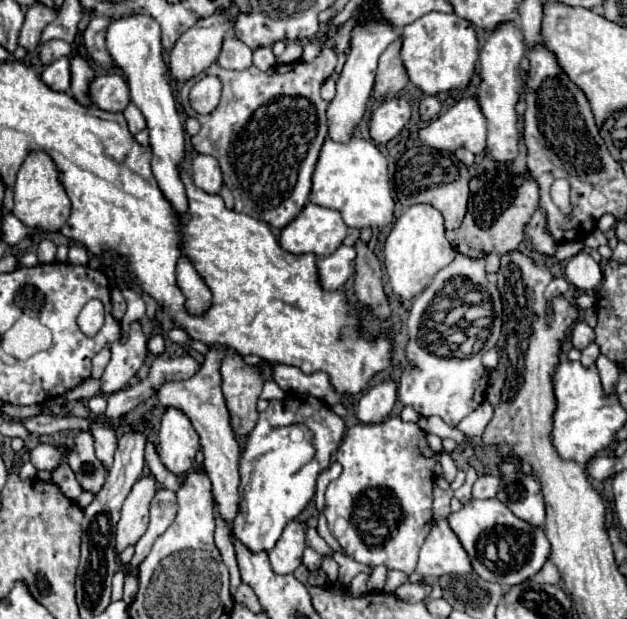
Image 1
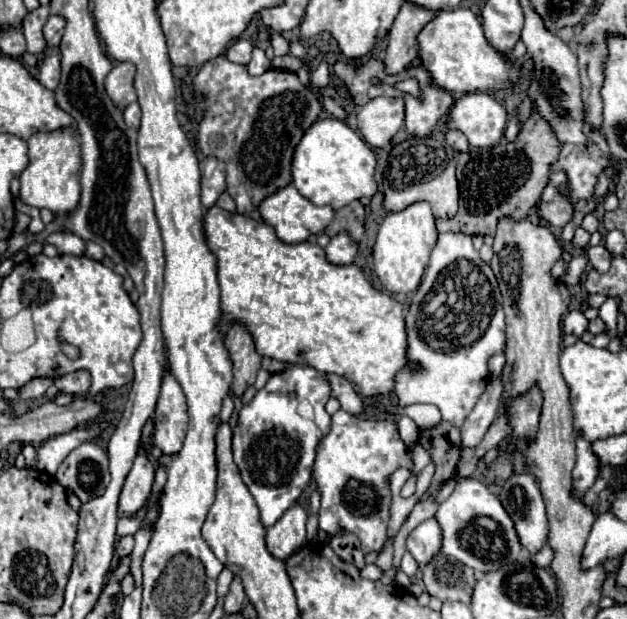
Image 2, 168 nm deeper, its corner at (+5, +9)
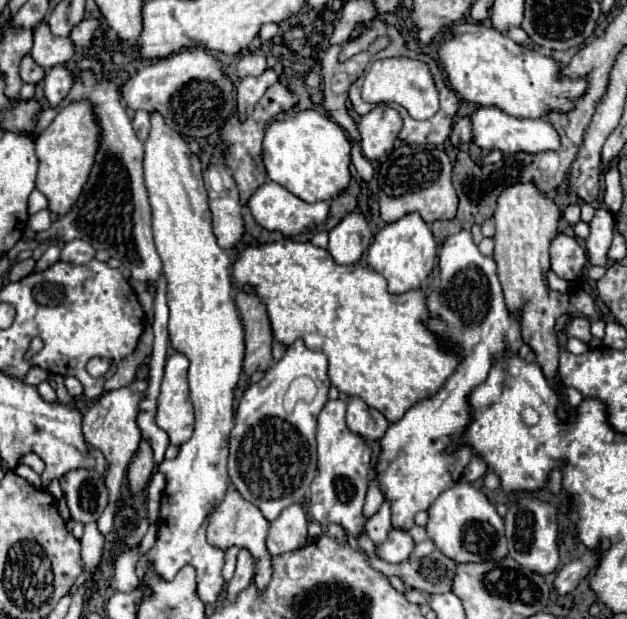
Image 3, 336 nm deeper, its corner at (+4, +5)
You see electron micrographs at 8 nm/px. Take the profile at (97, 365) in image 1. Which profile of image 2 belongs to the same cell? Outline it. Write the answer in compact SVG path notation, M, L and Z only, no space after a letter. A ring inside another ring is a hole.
M72 372L72 374L64 374L60 378L54 380L54 384L58 386L60 392L70 394L70 396L84 396L90 388L90 374L86 372Z

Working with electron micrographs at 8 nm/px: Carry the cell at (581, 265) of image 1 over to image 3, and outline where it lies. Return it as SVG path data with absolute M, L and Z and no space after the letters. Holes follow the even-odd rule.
M557 234L557 238L551 242L551 270L559 278L577 284L585 264L587 264L587 254L583 246L573 236Z

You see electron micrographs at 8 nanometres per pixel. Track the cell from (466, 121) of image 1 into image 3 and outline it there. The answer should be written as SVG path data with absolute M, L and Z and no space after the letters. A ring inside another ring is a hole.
M479 106L473 114L469 114L471 130L473 130L473 142L489 152L489 150L501 150L501 152L541 152L541 150L557 150L559 148L559 134L549 126L549 122L537 118L517 118L507 112L503 112L497 106Z

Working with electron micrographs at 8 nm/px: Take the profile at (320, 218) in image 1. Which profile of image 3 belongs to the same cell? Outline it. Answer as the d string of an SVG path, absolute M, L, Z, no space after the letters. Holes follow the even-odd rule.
M265 182L247 202L253 218L267 230L279 230L283 236L297 236L303 230L309 228L317 228L319 224L323 224L327 220L329 214L329 204L327 202L315 202L315 204L307 204L303 200L299 200L295 194L291 194L287 188L283 188L277 182Z

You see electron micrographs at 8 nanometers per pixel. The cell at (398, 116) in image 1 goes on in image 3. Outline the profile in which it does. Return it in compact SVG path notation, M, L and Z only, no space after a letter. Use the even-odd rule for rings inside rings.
M377 104L369 114L361 116L357 130L361 134L361 148L367 160L377 160L391 152L393 142L403 126L399 112L387 104Z

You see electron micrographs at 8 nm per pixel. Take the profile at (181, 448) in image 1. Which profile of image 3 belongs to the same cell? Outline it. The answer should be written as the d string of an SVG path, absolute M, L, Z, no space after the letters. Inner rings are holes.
M173 352L167 358L161 394L157 400L157 426L169 434L173 446L181 446L193 434L193 406L187 388L189 360Z

